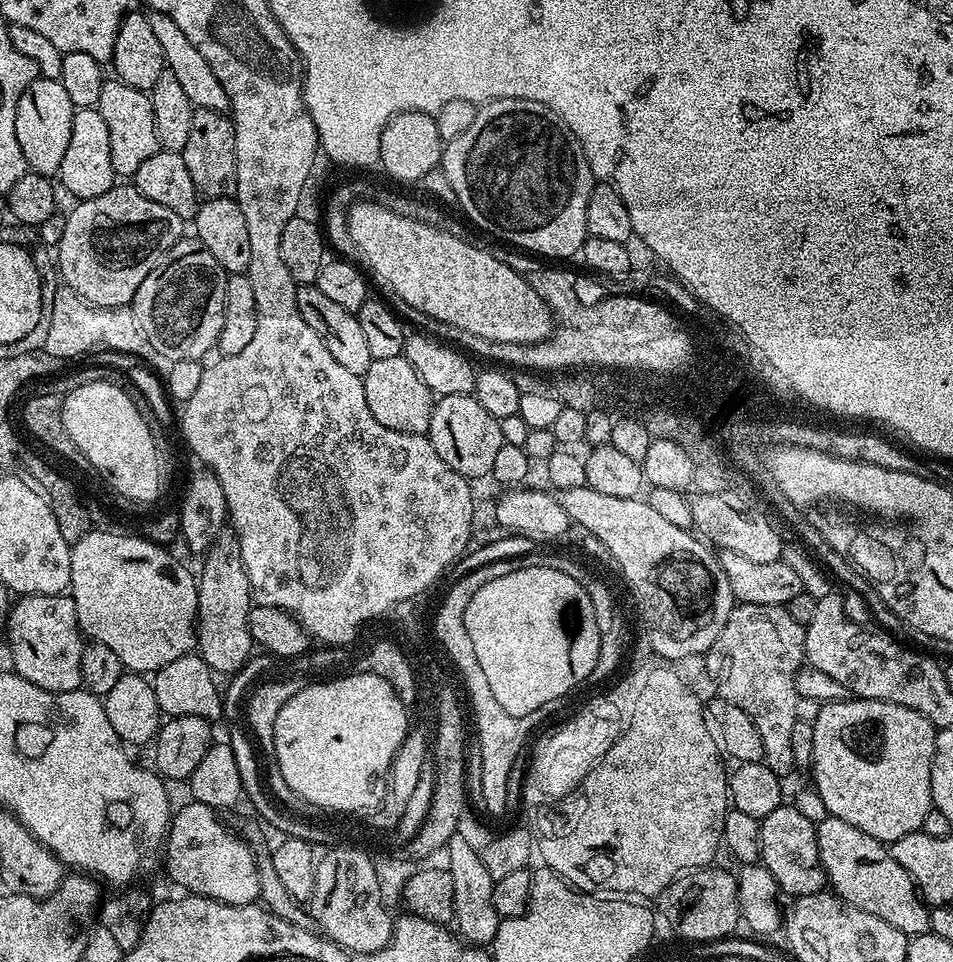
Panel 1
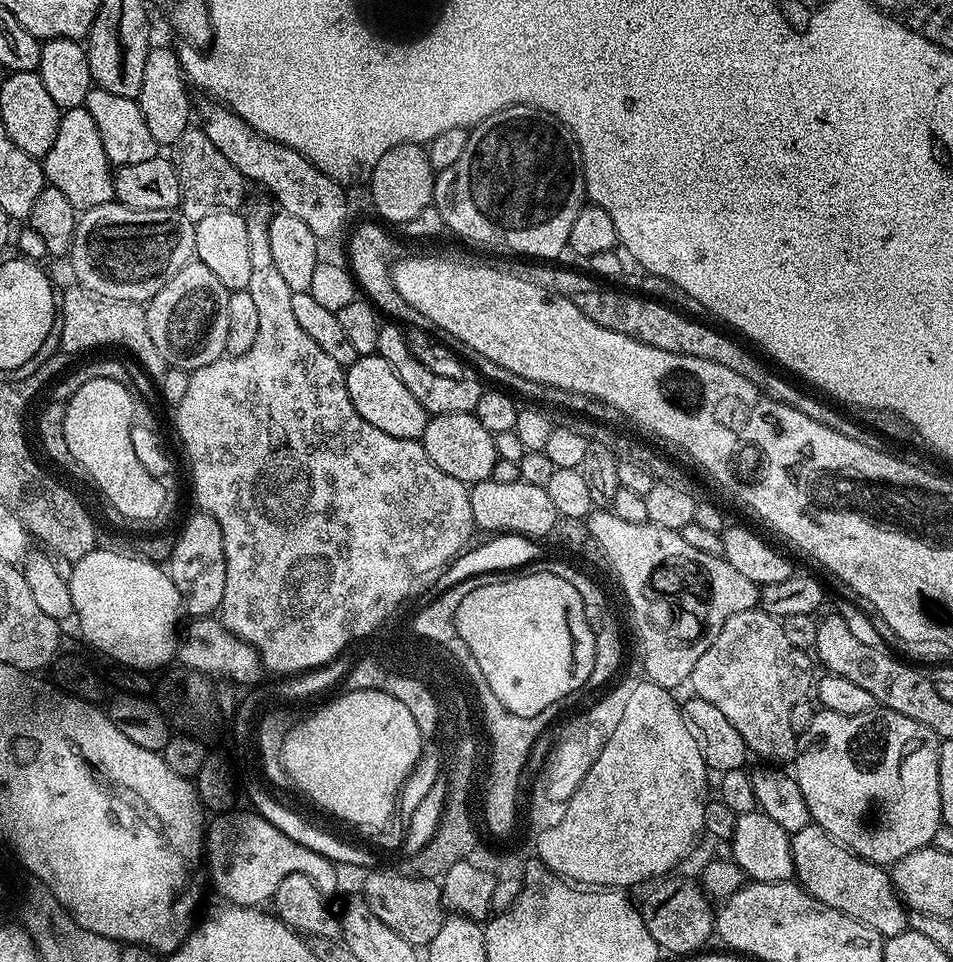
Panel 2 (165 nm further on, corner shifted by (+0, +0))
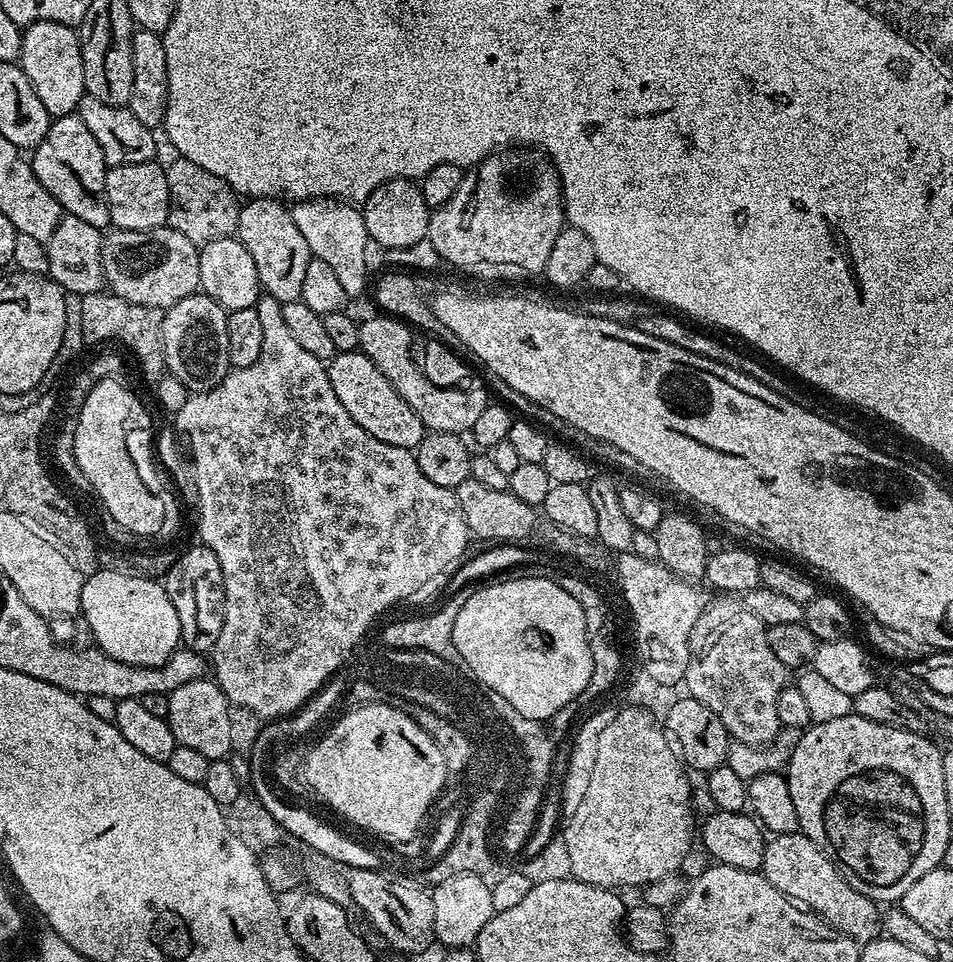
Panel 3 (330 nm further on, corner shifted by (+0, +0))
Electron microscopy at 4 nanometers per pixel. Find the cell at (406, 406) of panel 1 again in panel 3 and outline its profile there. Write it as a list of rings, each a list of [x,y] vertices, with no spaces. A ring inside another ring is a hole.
[[[337,352],[327,361],[326,367],[330,386],[334,386],[334,394],[338,394],[338,402],[346,406],[346,414],[350,414],[350,418],[354,418],[354,422],[358,422],[366,434],[374,434],[378,442],[413,450],[424,440],[426,429],[422,418],[418,418],[418,414],[406,406],[398,390],[386,382],[382,370],[378,370],[378,366],[374,366],[364,352]]]

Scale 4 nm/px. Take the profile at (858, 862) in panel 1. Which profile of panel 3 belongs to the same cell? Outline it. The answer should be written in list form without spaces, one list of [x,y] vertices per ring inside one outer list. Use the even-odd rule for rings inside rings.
[[[797,830],[792,833],[782,833],[773,835],[764,846],[764,866],[762,875],[767,878],[773,886],[777,888],[782,895],[787,896],[789,900],[796,901],[809,912],[815,912],[820,919],[824,920],[832,927],[837,928],[842,934],[846,934],[851,940],[863,946],[872,940],[879,940],[882,936],[882,908],[875,900],[866,898],[858,894],[846,882],[844,875],[836,869],[834,862],[810,838],[806,838],[804,833]]]

